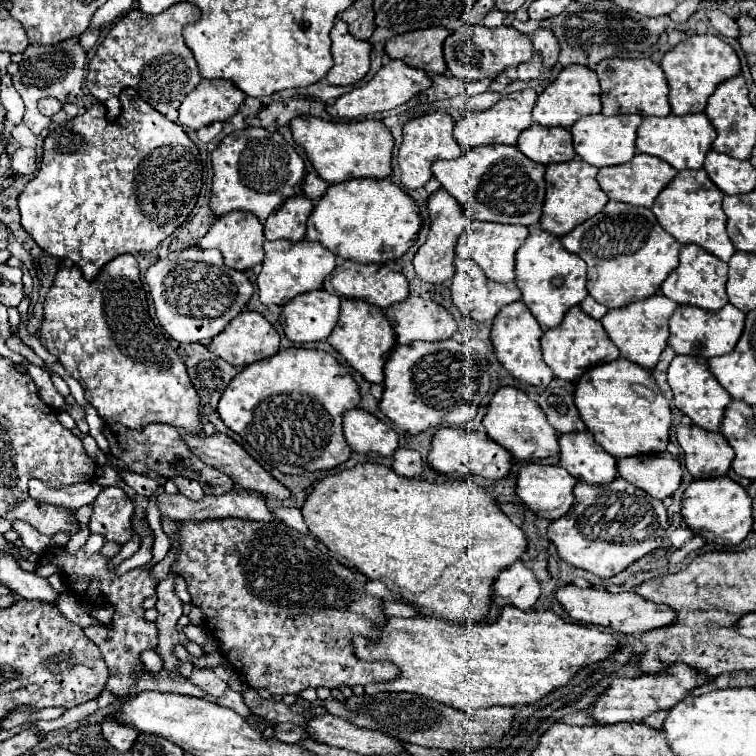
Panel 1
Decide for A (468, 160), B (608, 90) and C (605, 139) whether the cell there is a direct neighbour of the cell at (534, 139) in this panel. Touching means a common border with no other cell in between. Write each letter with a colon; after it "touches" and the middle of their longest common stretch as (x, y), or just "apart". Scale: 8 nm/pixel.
A: touches (528, 158)
B: apart
C: touches (572, 141)

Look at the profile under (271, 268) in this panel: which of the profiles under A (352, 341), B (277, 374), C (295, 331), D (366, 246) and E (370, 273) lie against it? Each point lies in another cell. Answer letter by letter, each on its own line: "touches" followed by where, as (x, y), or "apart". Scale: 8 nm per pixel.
A: apart
B: apart
C: touches (300, 294)
D: touches (324, 247)
E: touches (329, 273)

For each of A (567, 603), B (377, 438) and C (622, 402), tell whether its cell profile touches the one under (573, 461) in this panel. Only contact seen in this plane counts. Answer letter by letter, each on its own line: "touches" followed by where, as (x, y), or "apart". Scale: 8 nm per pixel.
A: apart
B: apart
C: touches (600, 444)

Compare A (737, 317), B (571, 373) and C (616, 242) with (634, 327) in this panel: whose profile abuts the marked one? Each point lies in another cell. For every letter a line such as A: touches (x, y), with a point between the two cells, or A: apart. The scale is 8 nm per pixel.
A: touches (668, 324)
B: touches (610, 338)
C: touches (633, 301)

